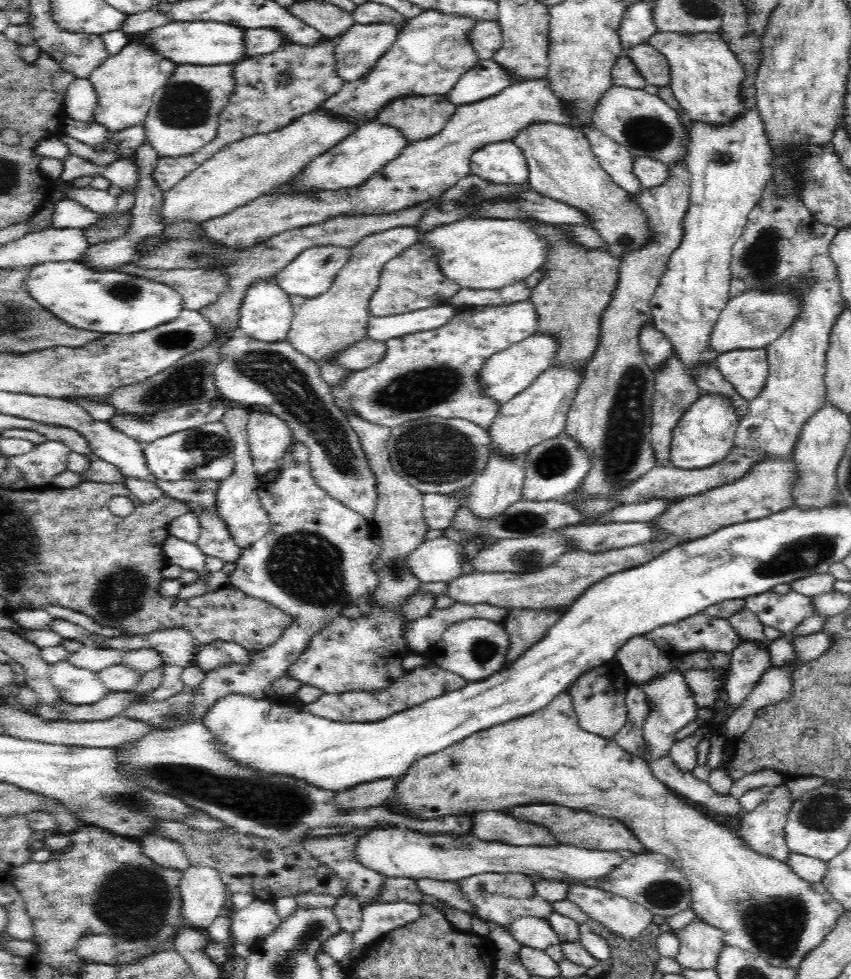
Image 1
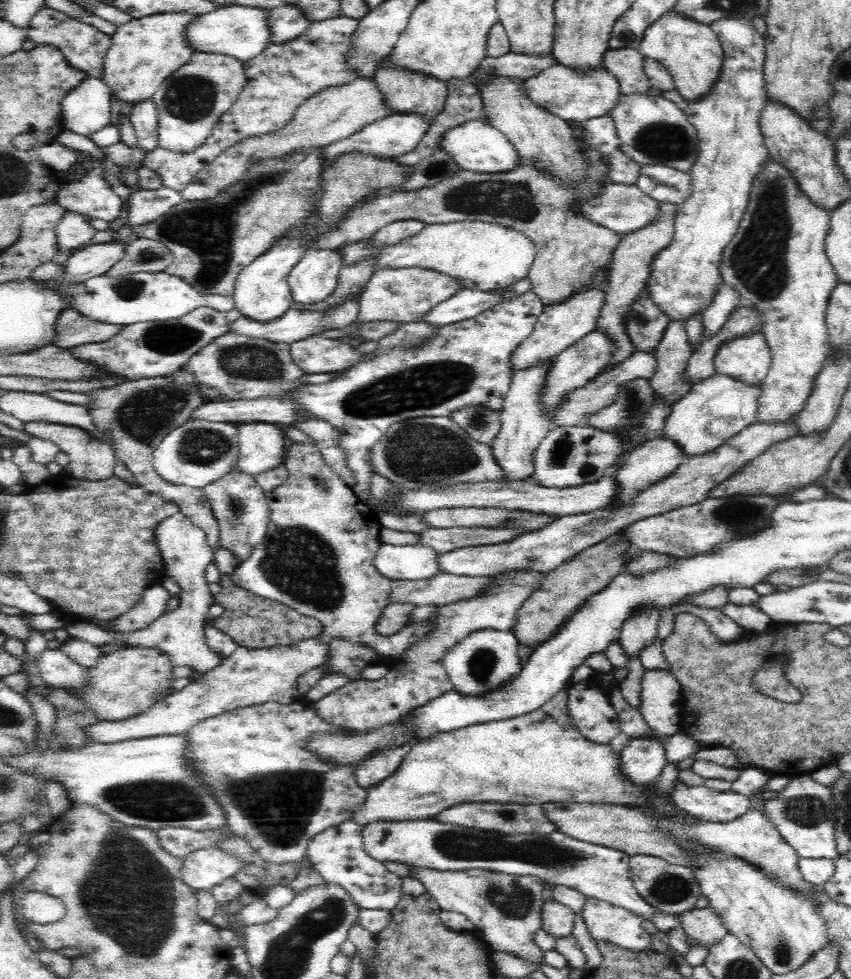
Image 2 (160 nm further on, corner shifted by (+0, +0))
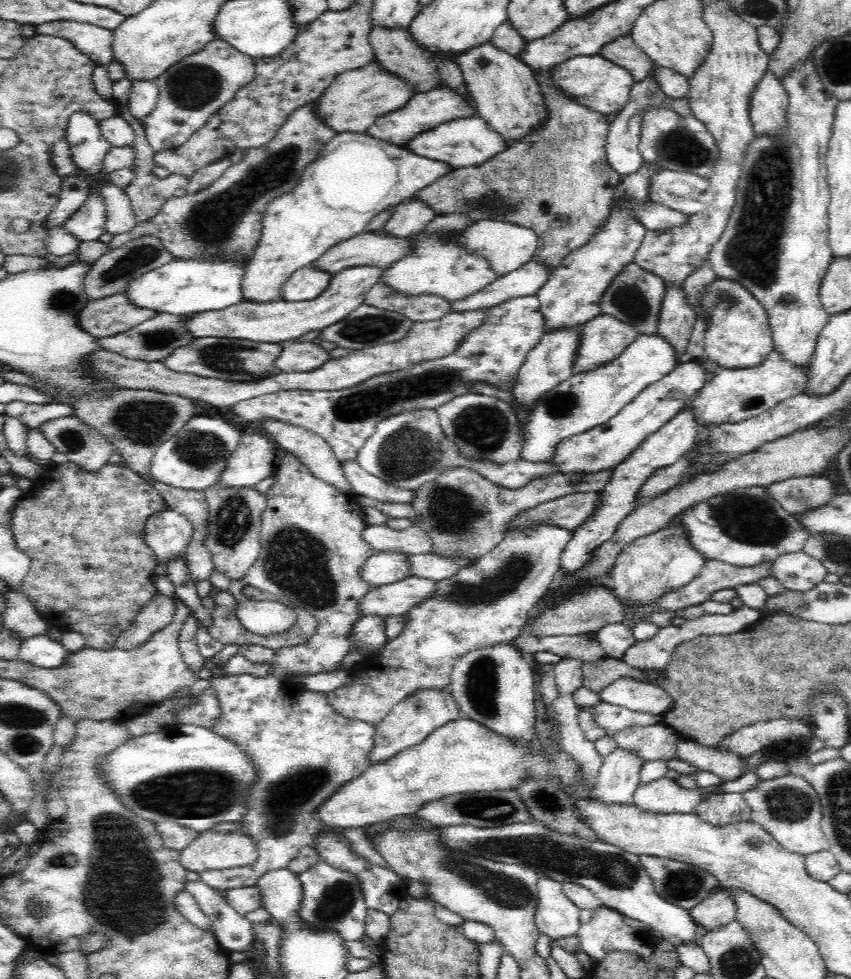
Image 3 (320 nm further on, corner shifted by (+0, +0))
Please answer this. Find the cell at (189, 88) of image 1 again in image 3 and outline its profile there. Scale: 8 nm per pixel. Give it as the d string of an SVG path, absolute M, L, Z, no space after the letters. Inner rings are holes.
M220 37L214 38L205 44L198 52L192 53L191 55L185 56L182 60L179 60L176 64L173 64L168 68L167 71L164 71L162 74L159 74L155 78L155 82L159 86L159 96L158 104L152 109L152 112L148 113L148 116L145 118L143 124L145 127L145 135L147 141L150 143L150 146L153 148L152 153L162 152L162 150L170 150L174 147L182 146L199 128L202 128L208 119L216 112L220 110L227 102L232 101L236 94L240 91L240 88L243 88L245 84L252 82L255 78L255 59L250 55L244 55L240 51L236 50L234 47L230 46L224 39Z

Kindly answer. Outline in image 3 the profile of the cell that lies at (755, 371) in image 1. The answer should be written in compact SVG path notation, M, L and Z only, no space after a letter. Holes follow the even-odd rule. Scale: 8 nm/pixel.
M717 276L707 284L698 304L700 313L708 316L705 355L721 369L754 368L762 364L770 351L774 350L773 333L766 310L752 292L738 281Z

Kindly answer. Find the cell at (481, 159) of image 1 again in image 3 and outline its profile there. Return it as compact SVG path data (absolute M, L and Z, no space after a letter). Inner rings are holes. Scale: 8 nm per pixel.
M475 114L472 117L453 119L421 132L408 139L405 147L420 156L439 160L448 163L454 169L459 169L482 164L502 152L507 147L505 142L506 139L499 132L492 130L482 117Z

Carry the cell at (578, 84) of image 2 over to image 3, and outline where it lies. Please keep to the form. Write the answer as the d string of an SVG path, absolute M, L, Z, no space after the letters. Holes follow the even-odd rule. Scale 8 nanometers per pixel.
M599 52L590 56L573 56L561 62L550 77L559 89L558 93L603 115L618 112L628 102L632 85L635 83L628 69L608 60Z

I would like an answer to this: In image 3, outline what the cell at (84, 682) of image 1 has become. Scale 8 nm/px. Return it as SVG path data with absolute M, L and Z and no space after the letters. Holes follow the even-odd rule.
M46 634L28 637L21 642L19 648L20 659L42 668L60 666L66 660L68 653L61 641L56 641Z

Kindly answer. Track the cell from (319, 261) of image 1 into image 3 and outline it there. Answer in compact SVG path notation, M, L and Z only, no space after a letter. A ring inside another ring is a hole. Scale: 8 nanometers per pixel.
M308 264L292 273L283 284L280 299L287 302L312 301L321 296L330 284L332 274Z

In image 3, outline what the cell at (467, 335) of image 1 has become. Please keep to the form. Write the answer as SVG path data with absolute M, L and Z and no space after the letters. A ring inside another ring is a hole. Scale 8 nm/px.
M538 296L518 297L490 308L487 313L487 320L458 345L458 350L454 350L444 358L428 360L406 371L377 375L374 379L360 382L360 384L344 388L344 390L282 390L256 396L256 398L250 398L250 400L242 400L242 402L234 404L230 409L242 419L257 425L262 419L274 418L306 428L308 431L314 432L322 439L325 439L340 462L354 461L357 456L356 452L376 432L376 424L379 424L387 416L394 416L402 411L421 408L436 410L441 404L446 404L449 400L455 399L456 396L472 393L471 388L476 381L490 383L490 385L496 385L498 389L510 391L512 387L510 387L509 382L511 379L517 378L520 368L527 360L527 355L545 336L546 326Z

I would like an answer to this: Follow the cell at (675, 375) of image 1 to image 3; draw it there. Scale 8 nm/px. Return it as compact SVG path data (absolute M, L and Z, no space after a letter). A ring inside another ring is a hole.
M668 287L662 300L662 310L657 334L668 340L676 349L677 365L680 356L690 344L692 332L697 322L698 312L689 304L684 287Z

